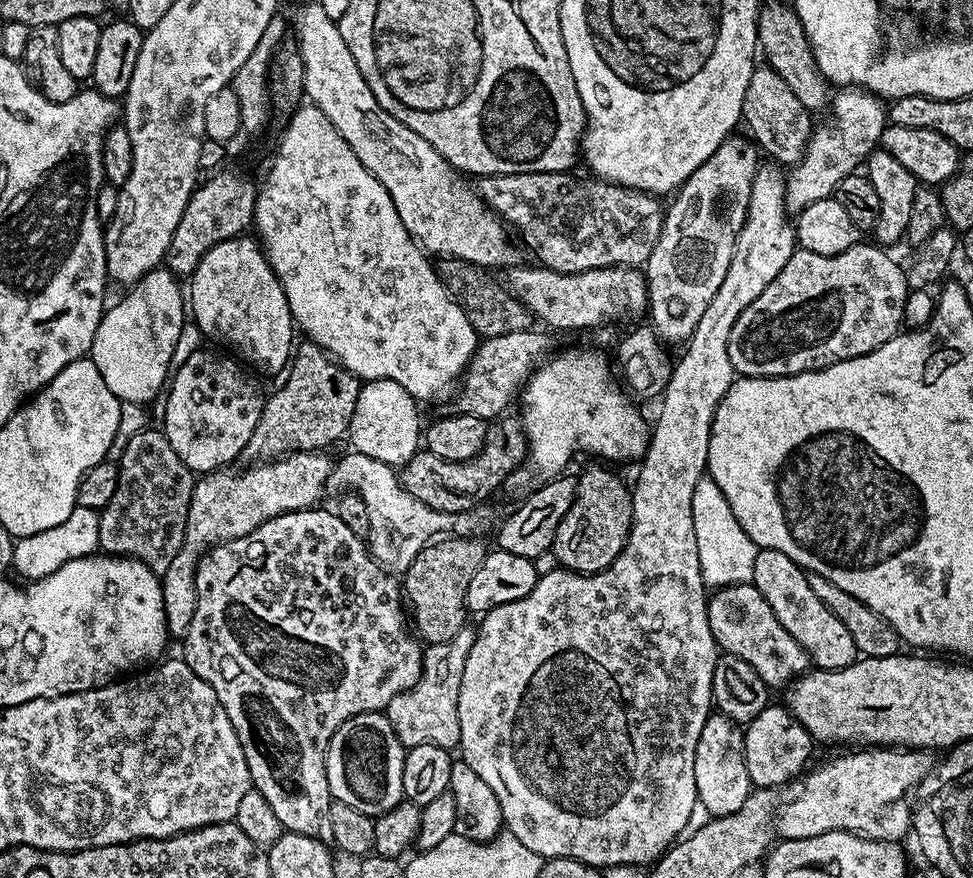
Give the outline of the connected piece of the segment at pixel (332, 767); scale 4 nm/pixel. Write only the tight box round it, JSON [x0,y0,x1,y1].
[326,711,405,818]

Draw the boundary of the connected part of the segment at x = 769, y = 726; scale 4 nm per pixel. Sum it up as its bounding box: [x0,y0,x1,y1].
[744,707,812,790]

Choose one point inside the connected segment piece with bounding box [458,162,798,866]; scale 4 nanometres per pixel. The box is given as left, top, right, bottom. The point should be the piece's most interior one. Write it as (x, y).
(581, 705)

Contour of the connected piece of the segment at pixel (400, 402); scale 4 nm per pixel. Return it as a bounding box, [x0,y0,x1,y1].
[348,379,422,468]

